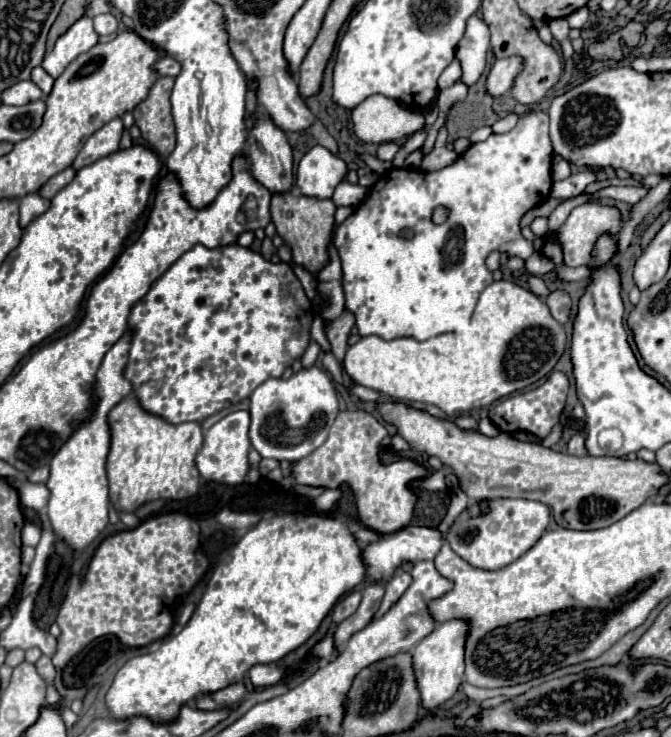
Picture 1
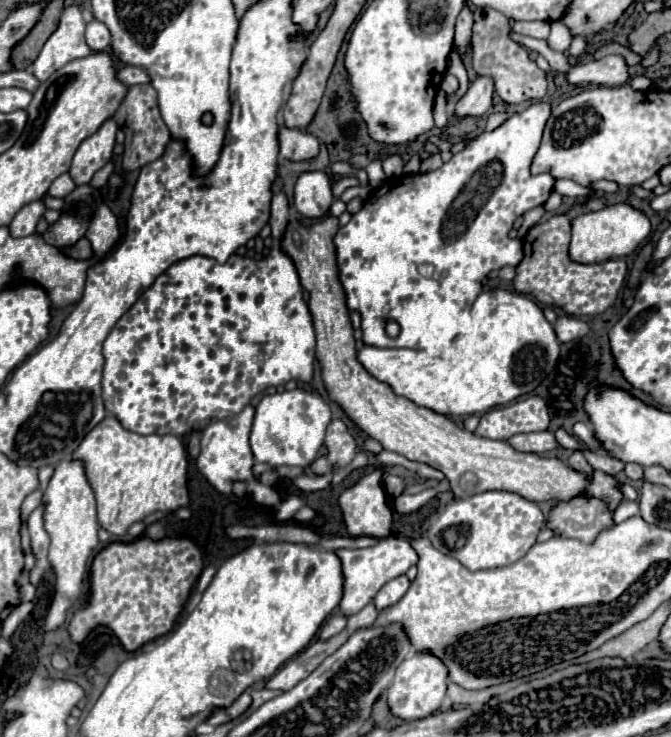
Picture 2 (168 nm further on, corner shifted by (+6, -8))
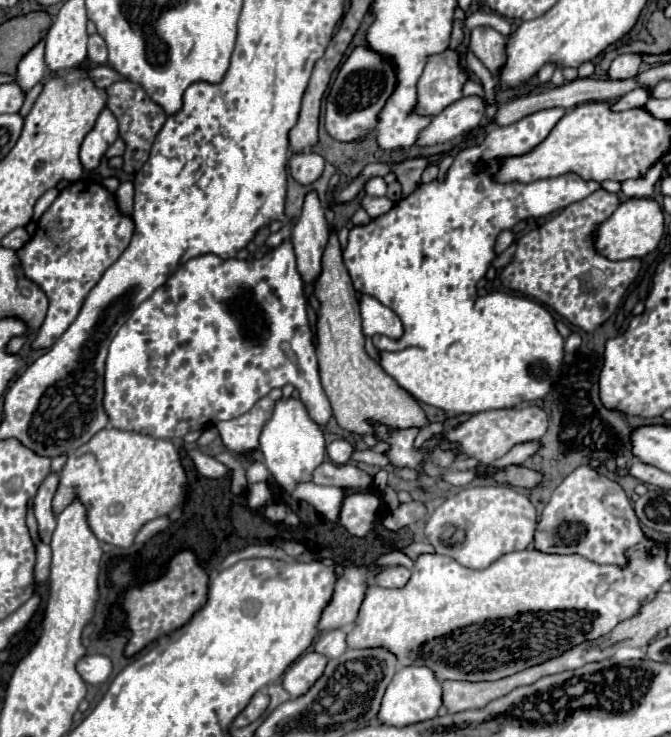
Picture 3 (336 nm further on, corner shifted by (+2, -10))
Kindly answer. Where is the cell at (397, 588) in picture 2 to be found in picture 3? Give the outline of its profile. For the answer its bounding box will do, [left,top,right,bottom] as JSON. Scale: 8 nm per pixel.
[376,566,410,588]

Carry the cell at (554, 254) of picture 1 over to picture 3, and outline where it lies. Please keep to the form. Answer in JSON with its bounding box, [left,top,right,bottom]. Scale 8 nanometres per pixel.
[500,190,640,332]

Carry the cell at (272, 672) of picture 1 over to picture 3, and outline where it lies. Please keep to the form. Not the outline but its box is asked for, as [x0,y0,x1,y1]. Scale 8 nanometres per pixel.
[282,650,328,698]

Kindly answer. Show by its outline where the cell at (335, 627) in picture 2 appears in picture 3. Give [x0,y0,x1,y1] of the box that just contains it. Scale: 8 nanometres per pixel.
[314,630,346,658]

